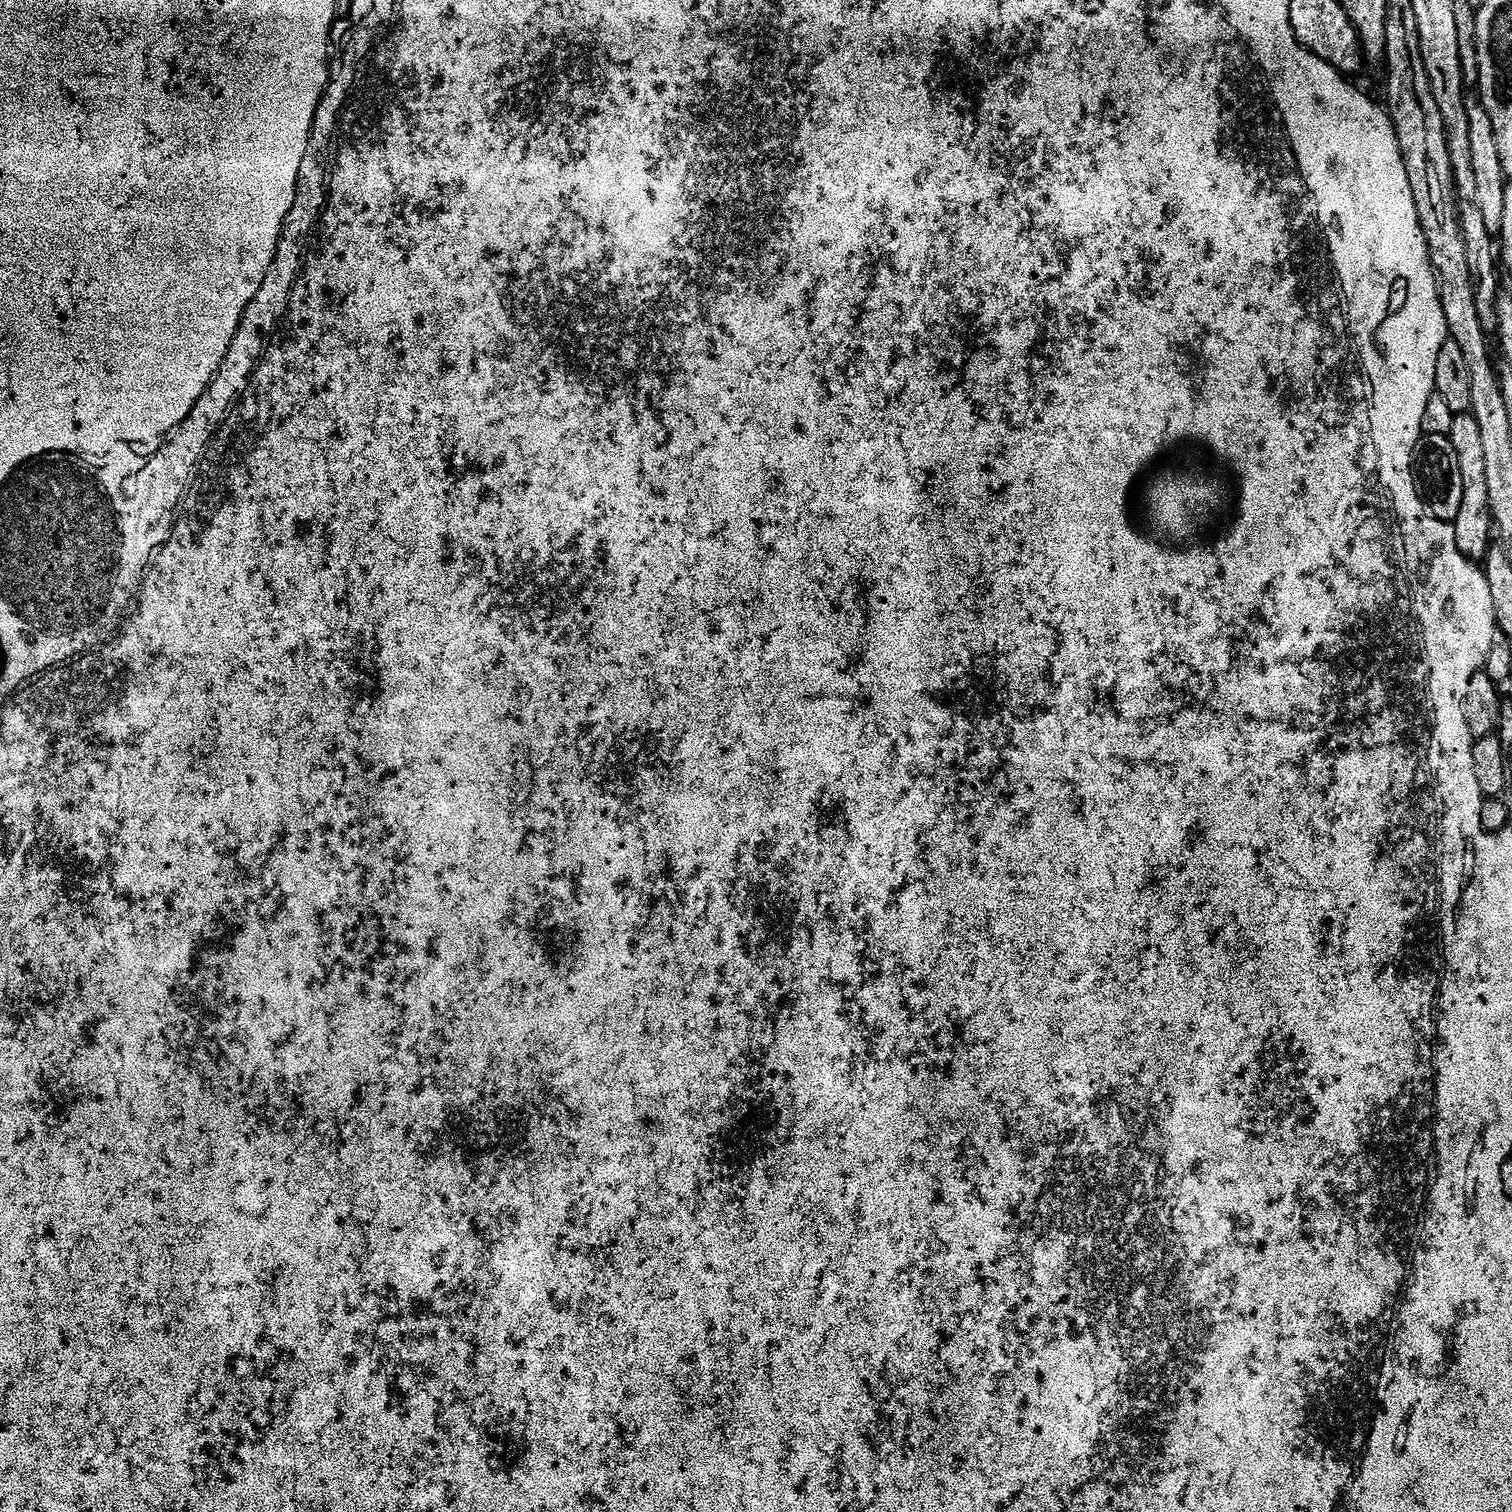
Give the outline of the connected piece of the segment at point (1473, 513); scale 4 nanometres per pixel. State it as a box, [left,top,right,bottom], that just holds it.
[1447,412,1494,562]

